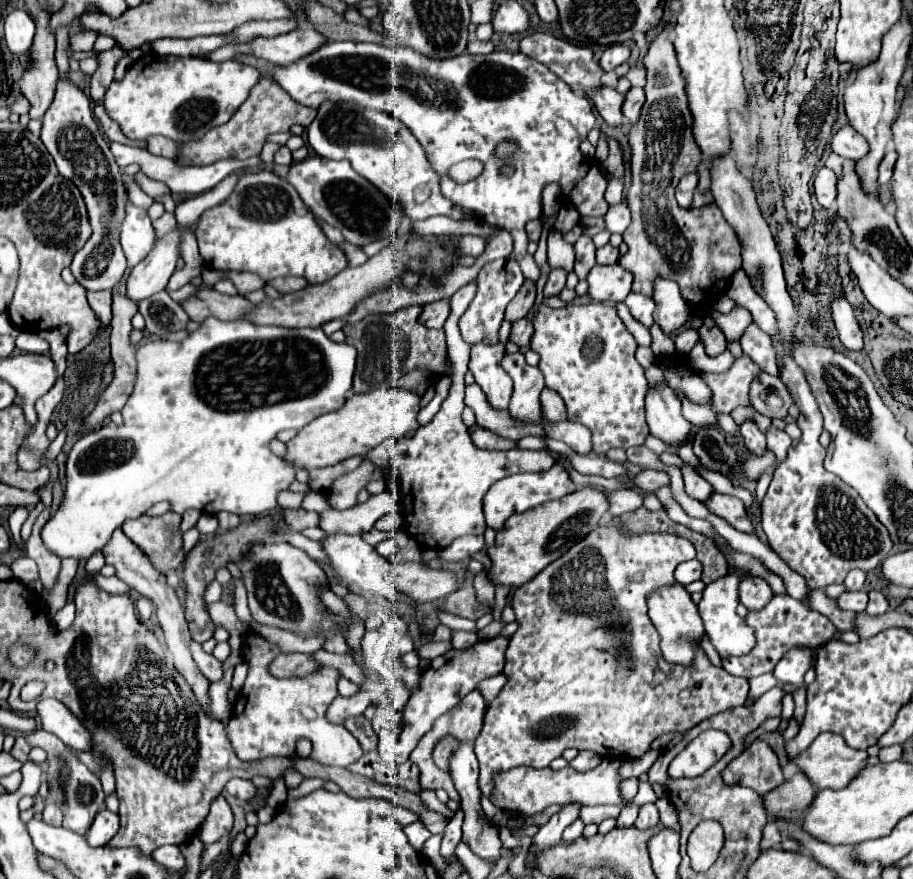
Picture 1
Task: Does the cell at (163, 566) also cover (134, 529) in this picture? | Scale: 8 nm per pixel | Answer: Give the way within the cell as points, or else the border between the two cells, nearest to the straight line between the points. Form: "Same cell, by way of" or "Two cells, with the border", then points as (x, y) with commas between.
Same cell, by way of (156, 546)

